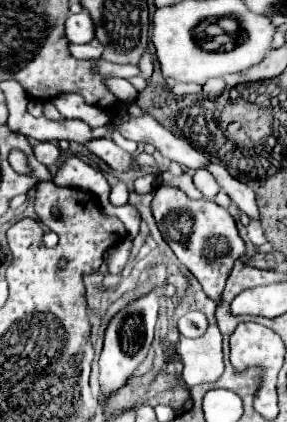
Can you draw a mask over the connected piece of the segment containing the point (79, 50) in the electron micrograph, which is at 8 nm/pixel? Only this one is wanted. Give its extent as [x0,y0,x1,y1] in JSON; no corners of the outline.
[69,39,103,59]

